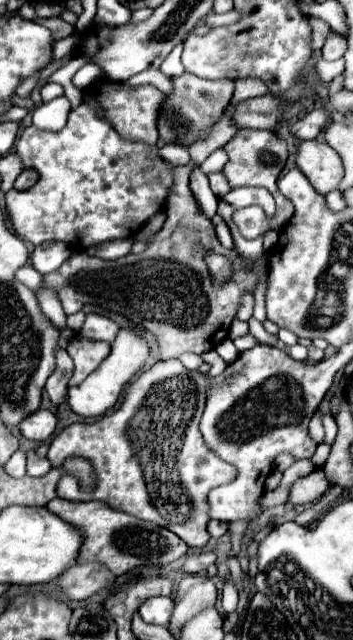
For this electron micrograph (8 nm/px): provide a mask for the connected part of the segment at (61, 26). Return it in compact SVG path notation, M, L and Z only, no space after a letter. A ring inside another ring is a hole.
M36 17L34 21L40 23L40 25L44 25L44 27L48 27L52 31L54 39L64 39L64 37L68 37L68 35L74 33L74 27L70 23L66 23L64 19L60 19L60 17L50 17L50 19L38 19Z

